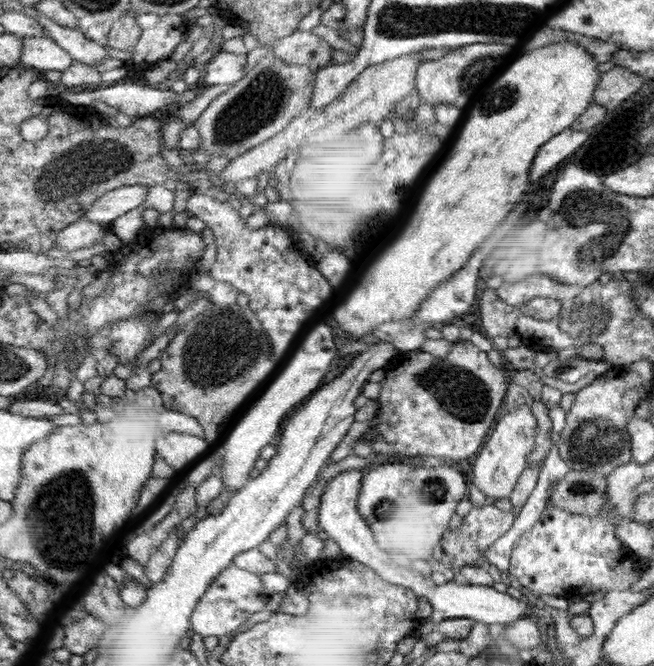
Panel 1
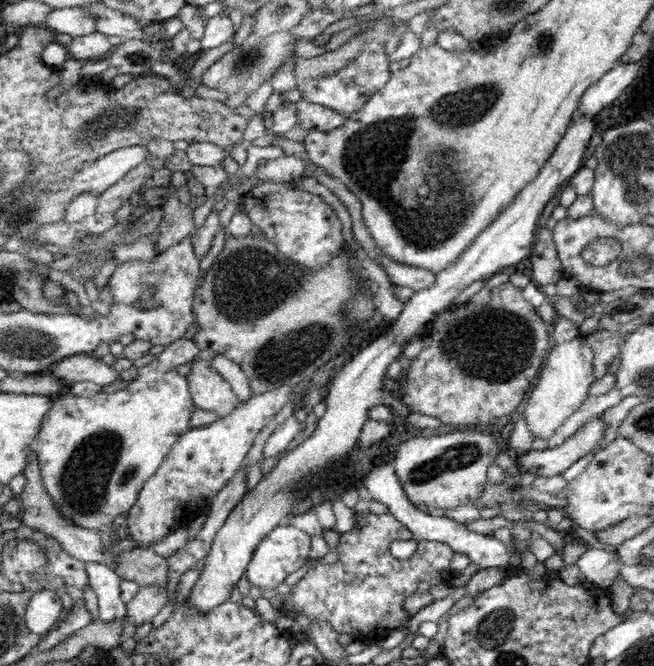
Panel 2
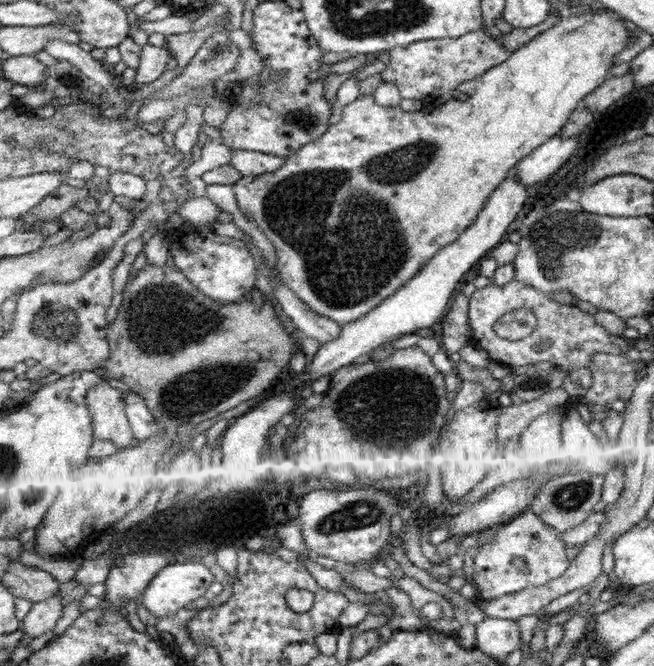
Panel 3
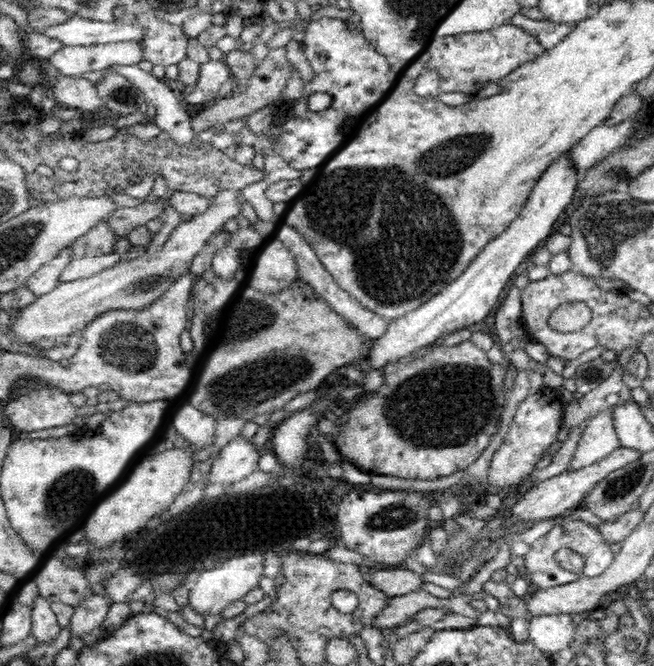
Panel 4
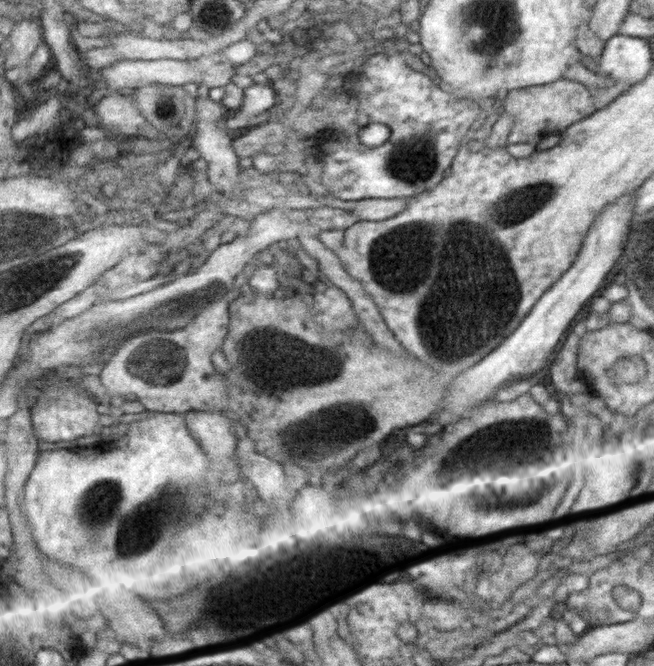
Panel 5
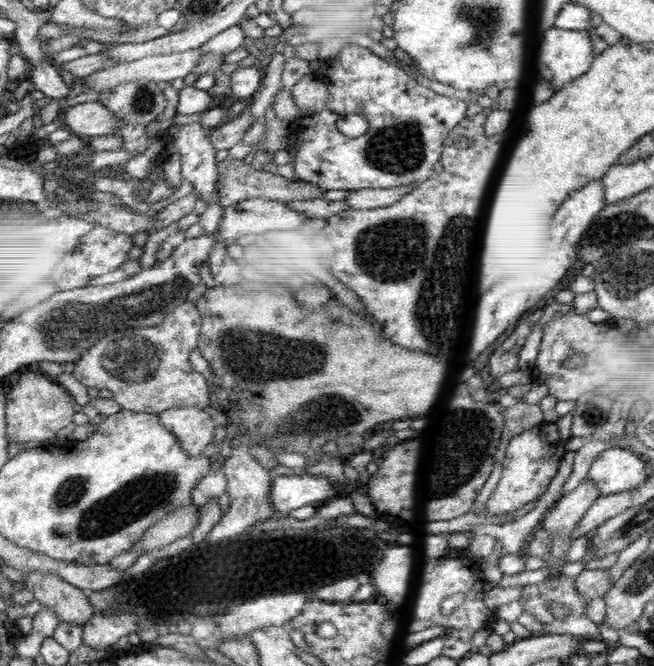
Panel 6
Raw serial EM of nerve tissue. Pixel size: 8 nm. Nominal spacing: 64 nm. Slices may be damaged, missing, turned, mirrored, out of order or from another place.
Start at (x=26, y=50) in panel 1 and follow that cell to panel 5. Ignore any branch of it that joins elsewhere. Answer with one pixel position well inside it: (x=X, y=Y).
(x=134, y=74)

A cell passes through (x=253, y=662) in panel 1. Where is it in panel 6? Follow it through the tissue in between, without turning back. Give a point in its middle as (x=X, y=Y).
(x=360, y=647)

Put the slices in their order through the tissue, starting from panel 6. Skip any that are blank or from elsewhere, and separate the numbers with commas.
6, 5, 4, 3, 2, 1

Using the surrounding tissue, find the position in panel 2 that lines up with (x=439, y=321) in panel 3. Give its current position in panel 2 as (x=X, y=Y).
(x=527, y=254)

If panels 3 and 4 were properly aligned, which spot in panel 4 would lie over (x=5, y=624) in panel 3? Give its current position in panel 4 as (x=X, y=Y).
(x=47, y=633)

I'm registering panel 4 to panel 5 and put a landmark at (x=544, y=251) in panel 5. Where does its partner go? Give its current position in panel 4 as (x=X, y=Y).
(x=489, y=200)

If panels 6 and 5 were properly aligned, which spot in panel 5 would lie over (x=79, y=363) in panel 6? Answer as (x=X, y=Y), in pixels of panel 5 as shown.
(x=105, y=368)

